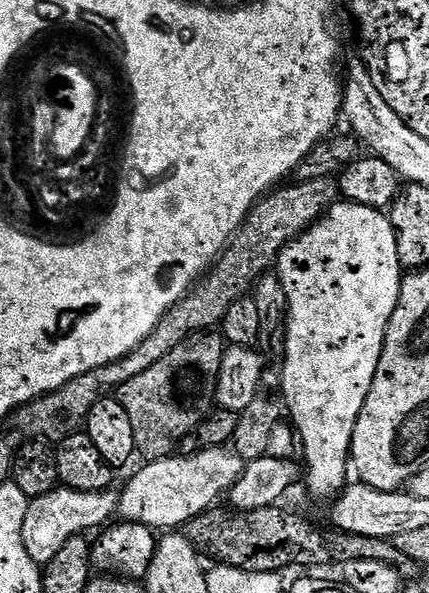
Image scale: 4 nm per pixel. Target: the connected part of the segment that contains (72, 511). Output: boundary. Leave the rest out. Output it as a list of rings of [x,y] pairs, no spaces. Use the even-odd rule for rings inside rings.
[[[63,486],[55,488],[50,494],[31,501],[26,510],[26,518],[22,523],[22,542],[25,544],[26,554],[33,562],[43,566],[70,542],[70,538],[91,533],[91,528],[103,529],[111,516],[118,512],[118,496],[115,491],[83,492]]]

